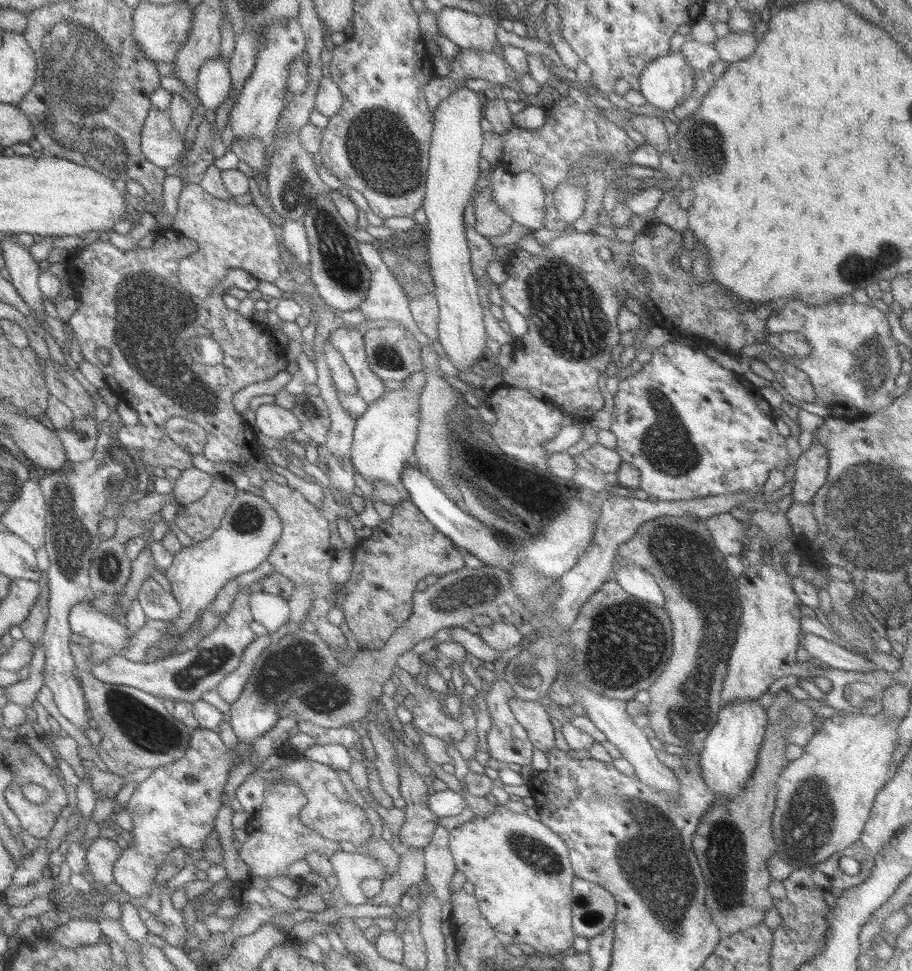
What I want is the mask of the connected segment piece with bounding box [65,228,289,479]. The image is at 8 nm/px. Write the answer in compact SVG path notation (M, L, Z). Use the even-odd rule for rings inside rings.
M167 228L163 234L161 243L154 244L149 249L136 248L122 251L110 243L106 237L102 237L101 239L97 239L82 248L73 248L65 261L68 273L70 274L70 285L73 288L75 298L80 302L80 308L78 308L70 320L68 320L67 326L71 329L71 332L74 333L76 339L78 339L78 343L80 343L82 357L92 365L97 366L100 371L105 374L105 384L109 386L111 392L122 401L130 404L130 406L138 413L139 422L136 426L122 426L122 430L115 431L114 436L117 441L123 445L123 448L136 449L136 451L140 453L140 458L144 461L146 471L148 471L148 476L150 476L151 479L156 478L154 469L157 466L158 468L163 469L170 466L170 468L178 468L178 470L181 471L192 467L192 454L190 454L190 452L186 452L184 448L180 448L178 444L174 444L174 442L168 438L168 434L166 434L164 426L168 421L168 418L184 418L185 420L196 423L197 426L200 426L204 431L206 431L206 444L202 450L202 455L204 455L204 458L210 462L222 462L222 464L238 464L239 466L244 466L250 458L259 457L260 452L258 451L259 445L257 443L257 435L253 425L251 424L251 420L249 416L238 414L232 400L234 400L234 394L236 394L236 392L240 392L244 386L254 384L255 382L262 382L262 380L269 380L276 376L278 372L286 370L286 367L289 364L285 355L286 350L278 344L278 342L274 342L270 336L262 334L262 330L258 324L254 323L250 319L243 318L237 311L228 309L223 302L223 296L229 288L240 288L240 290L256 294L256 288L259 281L254 278L254 276L251 276L250 273L241 269L231 269L230 271L227 271L226 277L213 288L210 296L204 299L198 299L197 297L188 295L185 292L184 288L177 280L178 266L182 259L185 259L188 255L196 252L196 249L198 249L198 246L194 240L186 238L184 235L176 232L173 228ZM196 336L212 338L212 340L218 342L218 345L221 347L222 353L224 354L224 360L222 360L220 365L178 366L178 364L192 364L192 362L194 362L194 360L190 360L192 356L190 356L190 354L188 354L188 350L186 350L186 342L188 342L190 338L196 338ZM98 350L108 350L108 352L111 353L110 356L112 357L112 361L109 364L103 364L100 361L100 358L98 358Z

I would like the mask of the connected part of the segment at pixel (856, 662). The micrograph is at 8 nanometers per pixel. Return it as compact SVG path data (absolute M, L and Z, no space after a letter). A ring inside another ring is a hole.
M800 633L800 646L808 652L808 656L822 662L823 666L830 669L868 672L874 671L876 666L866 658L850 652L846 648L819 636Z

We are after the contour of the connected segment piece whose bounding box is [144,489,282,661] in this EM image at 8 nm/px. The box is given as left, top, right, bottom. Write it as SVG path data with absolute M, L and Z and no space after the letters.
M237 489L236 498L226 509L220 525L215 530L209 538L193 543L190 548L180 550L173 556L172 565L165 568L172 594L180 605L180 614L170 620L174 625L174 632L166 634L164 640L148 648L144 661L170 656L176 645L180 643L182 635L192 630L200 614L207 610L208 605L214 601L219 590L228 580L256 569L268 559L282 534L282 521L276 509L266 499L259 497L253 491Z

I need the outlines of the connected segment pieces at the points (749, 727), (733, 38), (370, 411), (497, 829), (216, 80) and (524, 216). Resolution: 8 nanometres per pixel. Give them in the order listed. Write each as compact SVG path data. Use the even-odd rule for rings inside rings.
M742 699L732 701L718 711L718 719L703 740L699 764L708 787L715 791L718 800L735 798L747 786L756 767L759 747L764 740L767 712L758 701Z
M730 32L722 38L714 40L714 48L724 62L738 62L744 60L756 49L758 35L750 33Z
M420 369L402 381L402 388L387 389L382 397L367 406L367 410L355 420L350 458L354 472L360 473L367 482L390 483L406 495L407 491L402 484L402 469L413 455L417 441L419 397L424 384L426 373Z
M496 805L496 810L494 814L486 816L486 818L475 818L462 823L457 828L454 828L449 832L449 849L451 852L451 863L464 874L467 882L474 885L474 896L477 901L478 909L480 910L482 916L487 920L488 924L492 926L495 931L504 932L504 934L509 934L514 938L516 943L528 944L532 946L534 950L542 954L556 954L558 952L565 954L570 953L570 948L573 945L576 934L572 928L571 923L571 905L572 905L572 884L574 880L573 868L571 867L571 862L569 861L569 852L563 839L560 838L558 834L555 834L550 828L547 828L542 822L538 820L532 820L528 816L527 812L512 812L508 807L502 805Z
M218 56L202 64L195 87L195 94L202 106L206 110L216 112L216 109L222 106L224 100L228 98L228 92L230 92L231 79L227 61Z
M499 164L491 171L489 180L492 200L502 211L524 228L542 229L546 193L534 173L512 173Z

